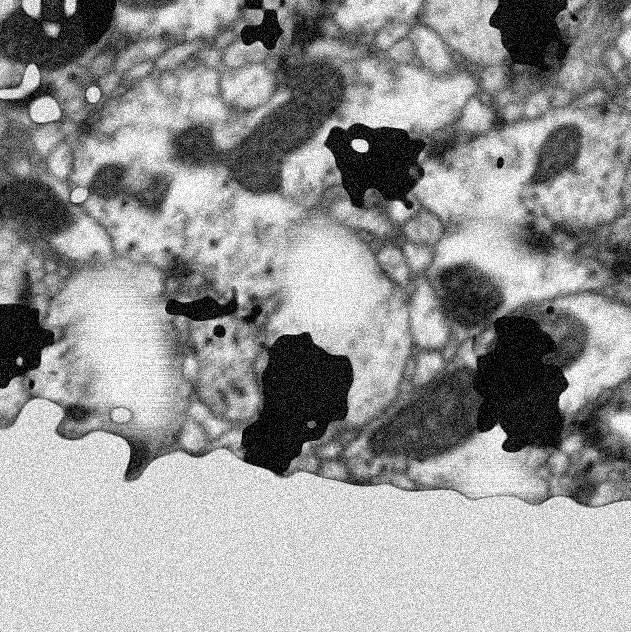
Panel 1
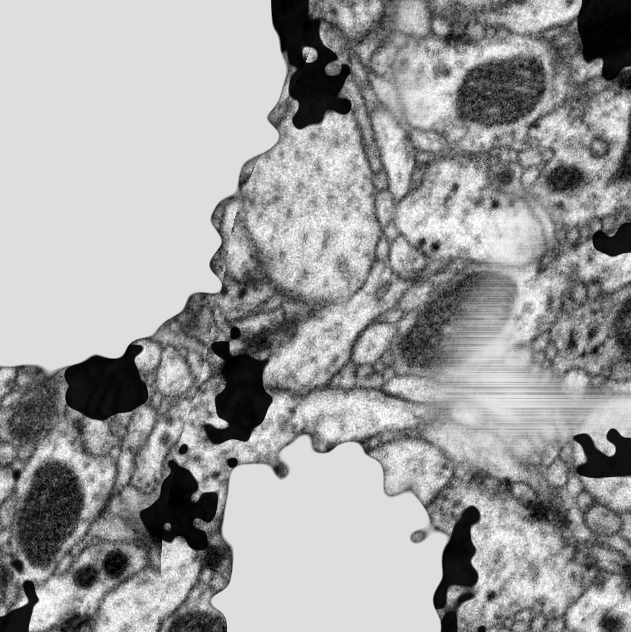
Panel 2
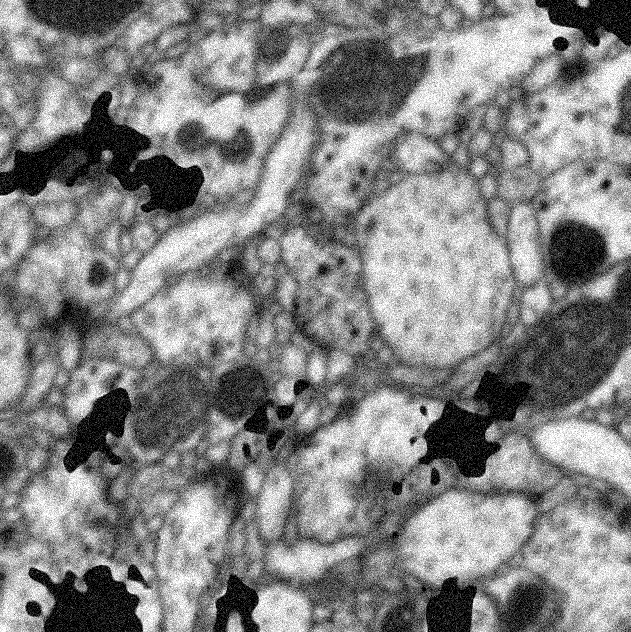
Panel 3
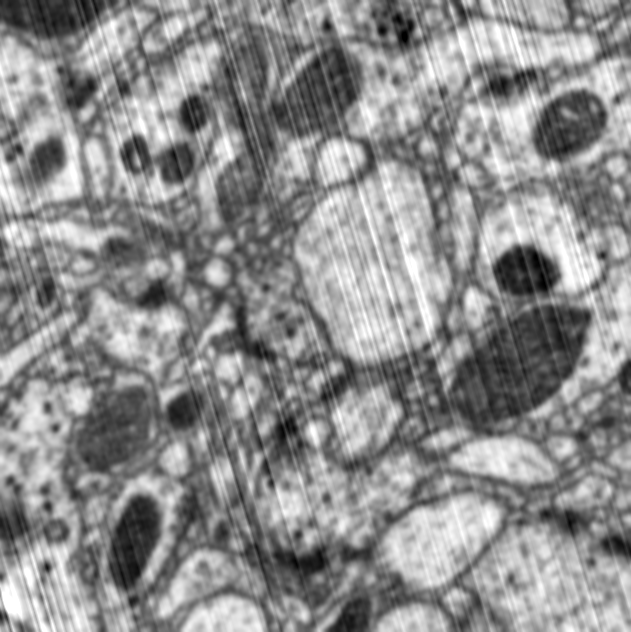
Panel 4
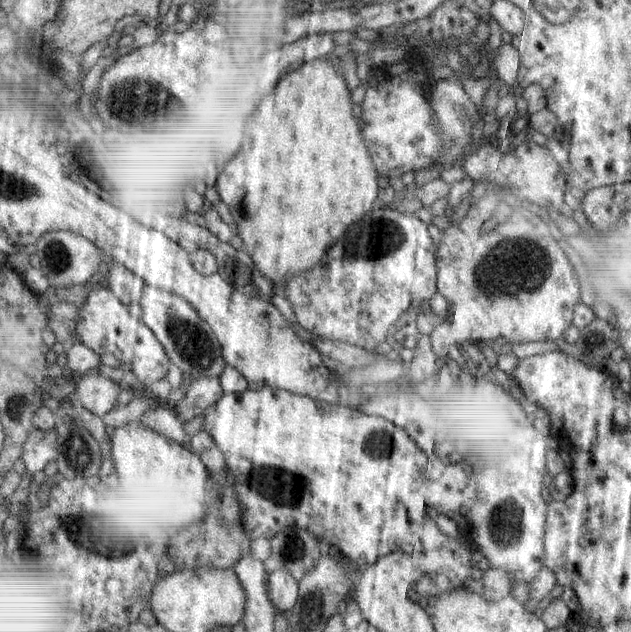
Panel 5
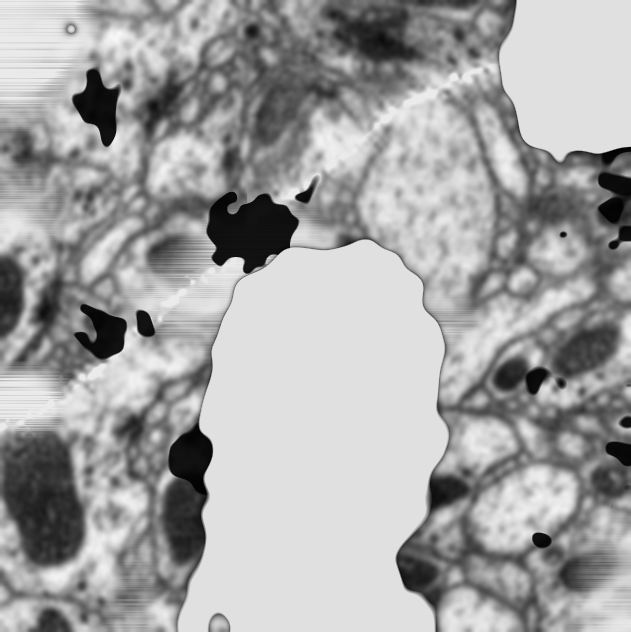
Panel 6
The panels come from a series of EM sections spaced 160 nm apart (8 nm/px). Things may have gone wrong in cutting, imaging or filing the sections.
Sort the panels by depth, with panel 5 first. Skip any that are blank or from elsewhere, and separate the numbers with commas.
5, 6, 2, 4, 3, 1

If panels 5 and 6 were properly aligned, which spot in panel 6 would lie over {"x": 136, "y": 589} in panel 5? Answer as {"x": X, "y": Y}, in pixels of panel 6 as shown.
{"x": 553, "y": 613}

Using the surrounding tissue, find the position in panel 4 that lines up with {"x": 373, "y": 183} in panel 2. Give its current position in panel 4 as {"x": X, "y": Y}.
{"x": 435, "y": 225}

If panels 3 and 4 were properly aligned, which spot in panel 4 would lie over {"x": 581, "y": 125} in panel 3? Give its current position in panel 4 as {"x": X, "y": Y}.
{"x": 524, "y": 141}

